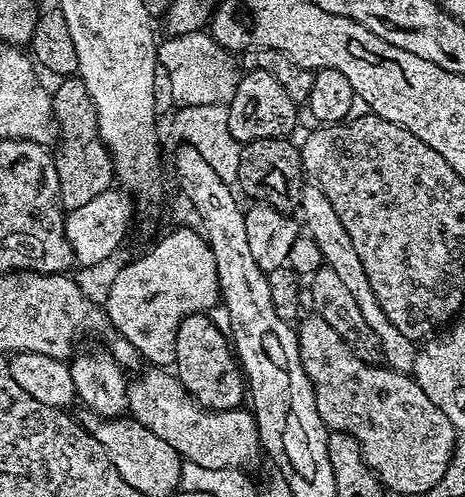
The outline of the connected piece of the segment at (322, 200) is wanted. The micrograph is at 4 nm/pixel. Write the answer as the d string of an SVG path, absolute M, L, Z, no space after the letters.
M313 181L308 182L299 198L297 211L298 214L303 214L301 223L306 234L307 231L311 234L316 249L323 254L322 262L333 269L333 273L337 273L337 277L349 288L349 293L353 293L356 298L357 305L365 316L365 323L369 325L369 329L373 329L381 345L383 363L392 371L414 372L416 340L405 337L405 333L397 330L397 325L393 325L393 321L385 317L385 309L381 309L381 301L377 301L377 293L373 293L373 285L369 285L369 277L365 277L365 265L361 265L361 257L357 257L357 249L353 249L353 241L349 241L349 233L345 233L345 225L341 225L341 217L337 217L329 197L325 197L325 193Z

